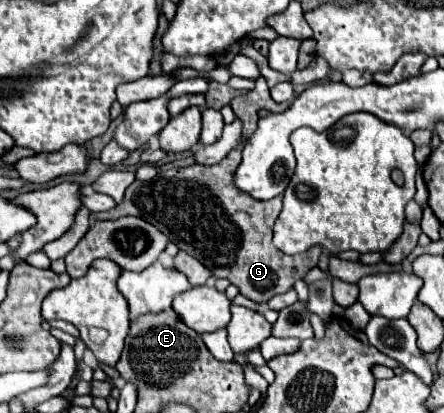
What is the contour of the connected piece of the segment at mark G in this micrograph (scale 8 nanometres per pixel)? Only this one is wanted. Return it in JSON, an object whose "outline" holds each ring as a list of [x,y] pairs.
{"outline":[[[233,149],[221,163],[217,165],[189,165],[189,167],[175,167],[169,171],[161,171],[155,179],[151,181],[133,181],[129,189],[125,191],[123,201],[105,213],[95,213],[95,219],[119,219],[125,215],[137,215],[159,227],[163,233],[169,235],[169,239],[183,251],[191,253],[197,257],[205,267],[211,269],[215,277],[225,277],[229,279],[241,295],[255,303],[269,301],[273,295],[285,293],[293,287],[297,279],[303,279],[309,269],[313,269],[319,261],[321,247],[315,245],[309,251],[301,255],[285,255],[271,243],[273,235],[273,223],[281,211],[283,205],[283,195],[277,195],[275,199],[269,201],[259,201],[251,199],[249,195],[243,195],[235,187],[235,167],[239,167],[241,159],[241,149]]]}

